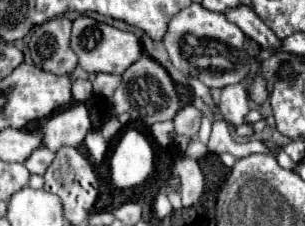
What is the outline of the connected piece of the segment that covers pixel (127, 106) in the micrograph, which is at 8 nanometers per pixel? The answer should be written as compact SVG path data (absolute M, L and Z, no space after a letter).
M143 55L123 73L123 83L111 97L111 107L117 115L129 113L133 119L141 119L143 123L153 125L157 121L173 121L181 109L181 103L179 103L175 85L171 77L167 75L167 71L157 61Z

